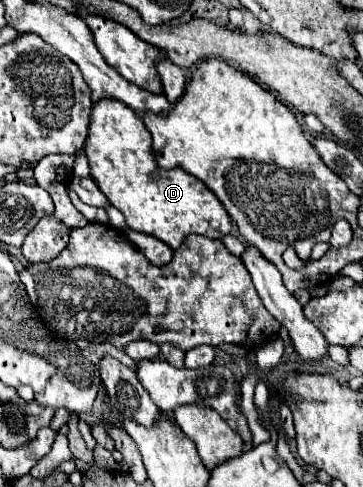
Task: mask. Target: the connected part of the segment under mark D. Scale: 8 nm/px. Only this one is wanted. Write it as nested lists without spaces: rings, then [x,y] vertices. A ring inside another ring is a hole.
[[[100,99],[94,105],[84,153],[90,163],[90,177],[110,203],[122,211],[130,229],[154,235],[172,249],[178,249],[192,233],[208,239],[222,239],[230,233],[230,215],[200,179],[182,169],[156,173],[152,135],[142,119],[124,103]]]

